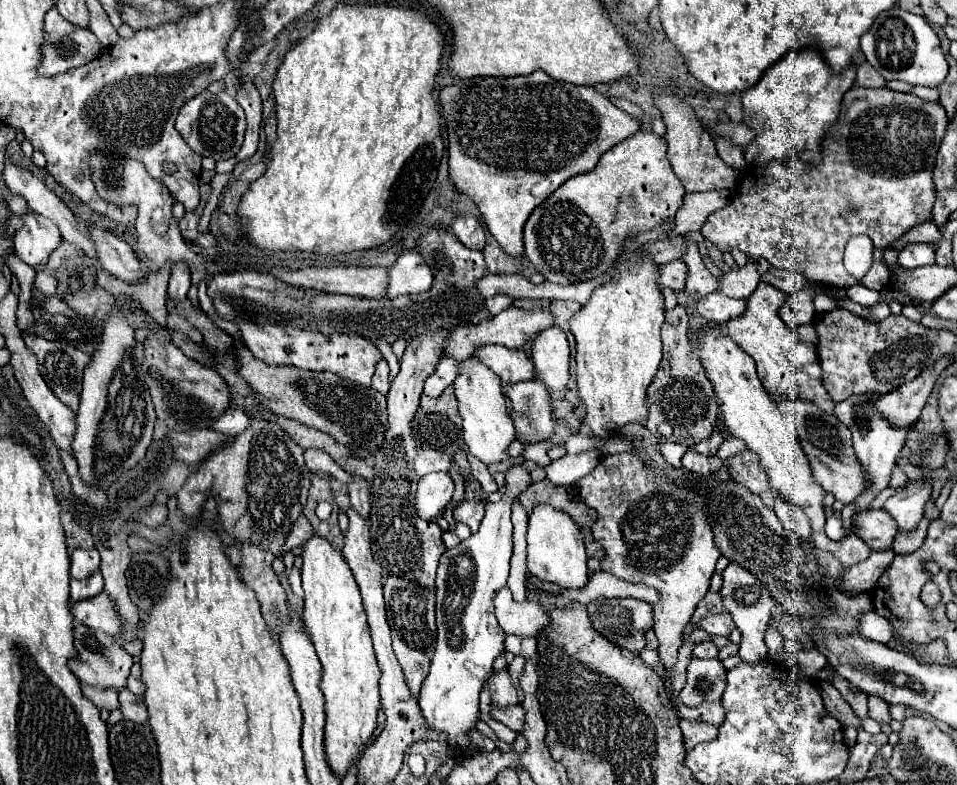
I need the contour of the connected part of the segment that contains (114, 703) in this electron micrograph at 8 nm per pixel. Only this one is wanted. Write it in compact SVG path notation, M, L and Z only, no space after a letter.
M83 685L83 695L89 701L93 701L99 709L107 709L107 711L119 709L117 693L113 689L95 689L95 687L89 687L89 685Z

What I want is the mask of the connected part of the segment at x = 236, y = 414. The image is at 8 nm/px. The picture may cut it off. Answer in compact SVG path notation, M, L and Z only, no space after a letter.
M231 407L225 415L221 415L221 417L213 423L213 429L223 431L223 433L229 433L229 435L235 437L235 435L243 433L249 425L251 425L251 419L245 415L245 411L237 409L237 407Z

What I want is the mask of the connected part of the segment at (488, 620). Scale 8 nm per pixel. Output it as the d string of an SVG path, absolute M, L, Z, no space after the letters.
M519 463L505 475L507 491L497 503L485 501L485 517L481 521L481 527L477 533L473 533L469 539L461 541L457 547L447 549L441 555L441 563L437 569L437 647L431 661L431 671L421 687L419 707L423 717L427 719L429 727L435 731L445 731L449 735L449 745L461 751L463 755L469 755L475 745L469 741L467 731L475 729L475 723L479 721L479 693L483 689L483 683L493 673L493 661L505 651L505 631L501 631L495 613L493 613L493 595L497 589L505 587L509 577L509 559L513 555L513 525L511 525L511 505L517 499L519 493L523 493L531 485L531 473Z

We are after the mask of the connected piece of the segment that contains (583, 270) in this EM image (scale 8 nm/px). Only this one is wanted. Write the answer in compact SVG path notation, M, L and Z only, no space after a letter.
M635 133L603 153L593 171L579 173L565 181L555 193L547 197L547 203L543 201L531 213L523 229L525 255L533 263L533 267L551 283L573 285L595 279L609 271L627 237L665 223L669 217L675 217L681 205L683 187L669 165L667 145L663 137L657 137L655 133Z

